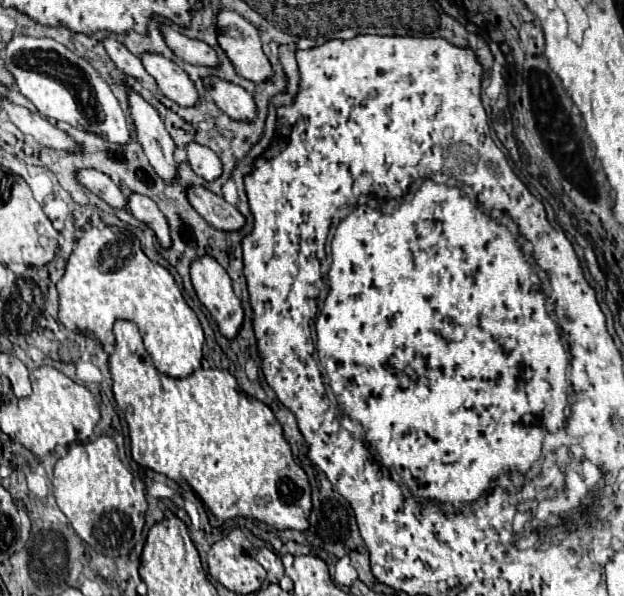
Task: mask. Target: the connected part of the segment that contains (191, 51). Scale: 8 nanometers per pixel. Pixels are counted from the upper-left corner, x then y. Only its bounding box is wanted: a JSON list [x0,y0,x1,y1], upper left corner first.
[160,23,218,67]

